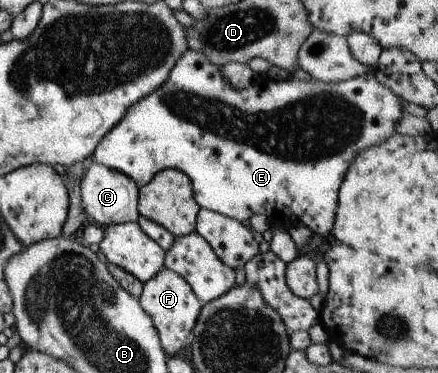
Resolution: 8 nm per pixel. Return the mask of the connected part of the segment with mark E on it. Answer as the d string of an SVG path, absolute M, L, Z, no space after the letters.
M186 50L168 71L166 80L154 91L134 103L132 107L128 107L122 118L100 139L100 142L93 148L92 163L101 164L125 174L137 184L138 188L150 182L151 178L162 169L176 169L190 179L193 199L199 208L223 214L243 224L247 223L250 216L254 216L254 214L262 214L262 216L266 216L268 221L276 217L286 217L286 220L290 219L292 227L295 226L294 224L301 224L309 228L314 235L323 237L330 234L332 230L337 207L337 192L350 161L363 148L378 144L394 133L395 124L403 114L399 98L376 80L371 68L359 77L337 83L325 83L312 78L305 81L290 75L285 79L272 79L267 75L256 75L246 88L239 90L228 86L225 79L223 80L220 76L220 68L210 64L205 55L198 51Z

